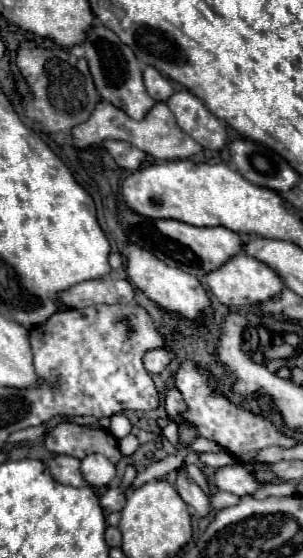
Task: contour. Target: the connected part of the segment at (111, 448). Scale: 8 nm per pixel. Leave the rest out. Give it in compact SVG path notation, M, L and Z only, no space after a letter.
M61 422L45 436L47 450L55 454L69 454L83 460L89 454L103 454L113 464L123 456L117 446L117 438L105 428L85 428L73 422Z

